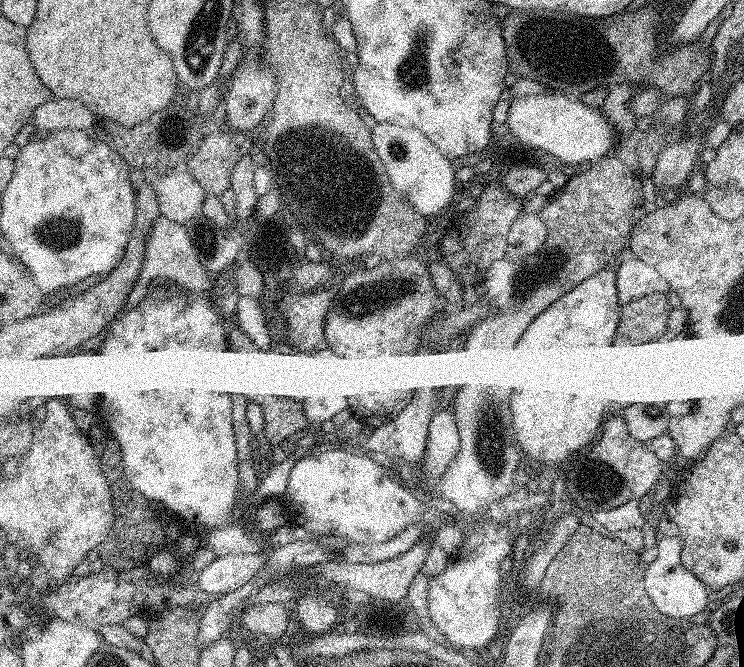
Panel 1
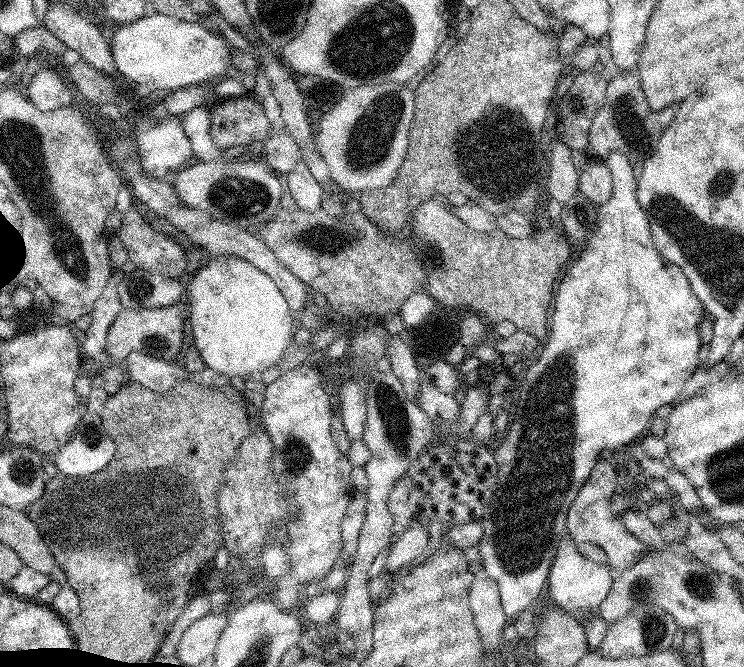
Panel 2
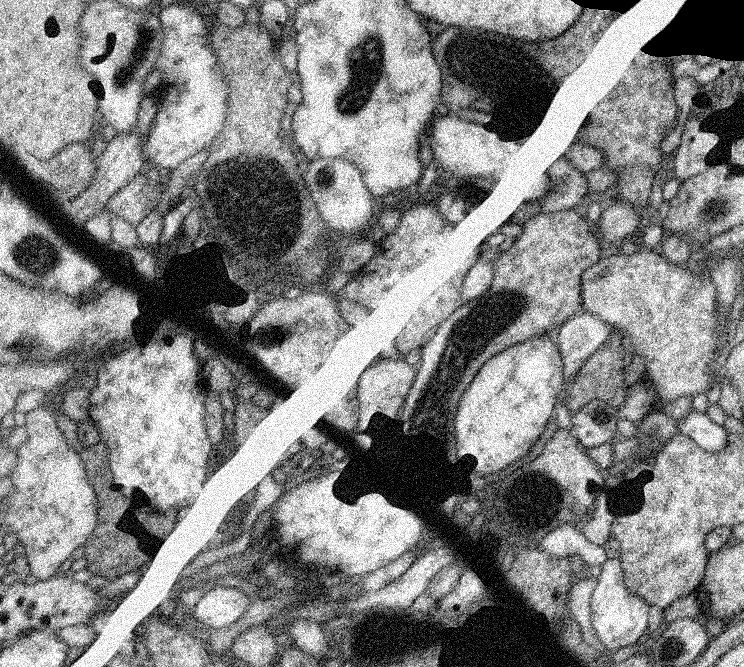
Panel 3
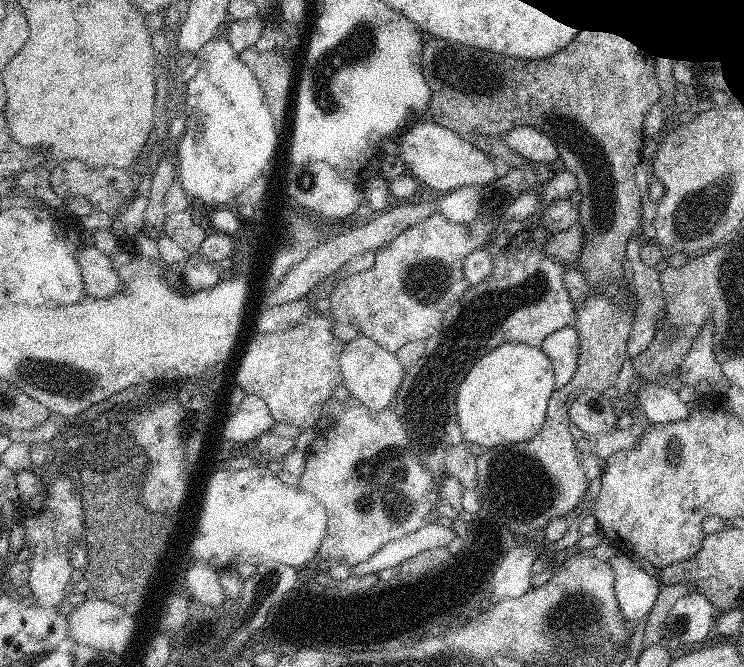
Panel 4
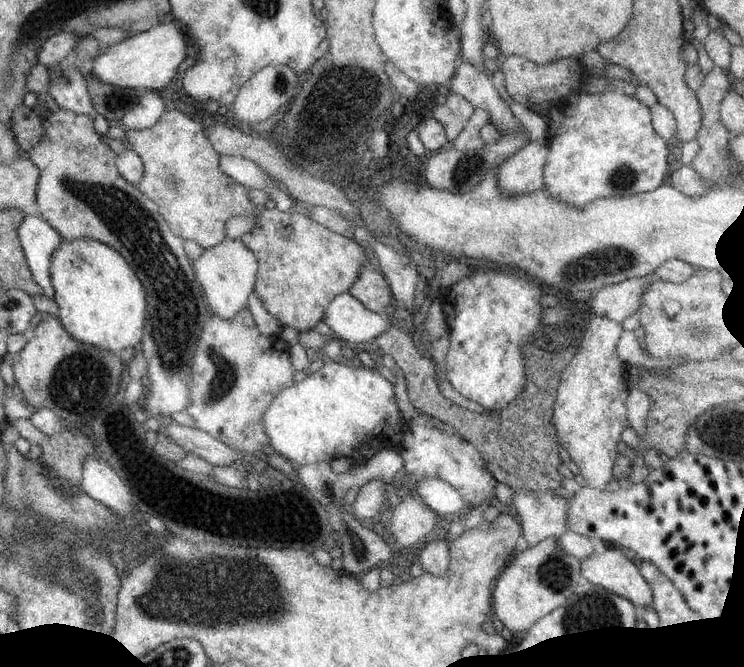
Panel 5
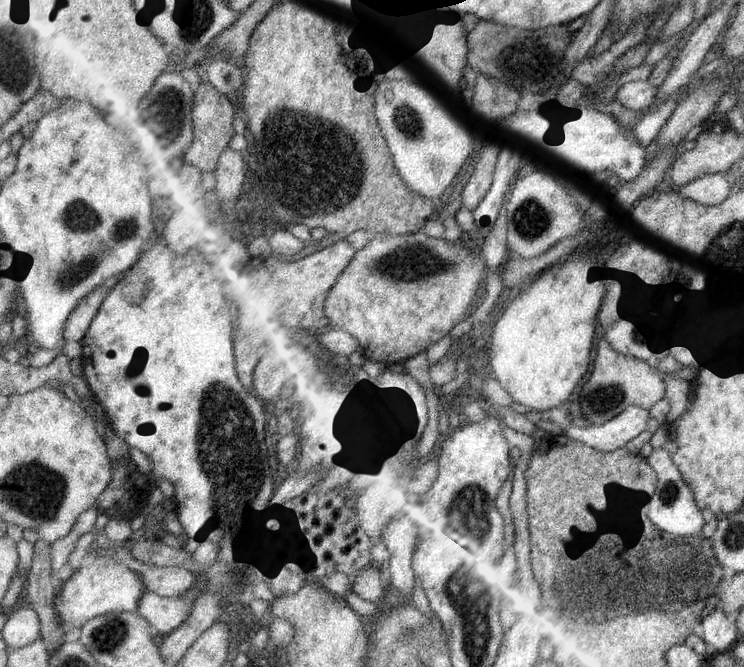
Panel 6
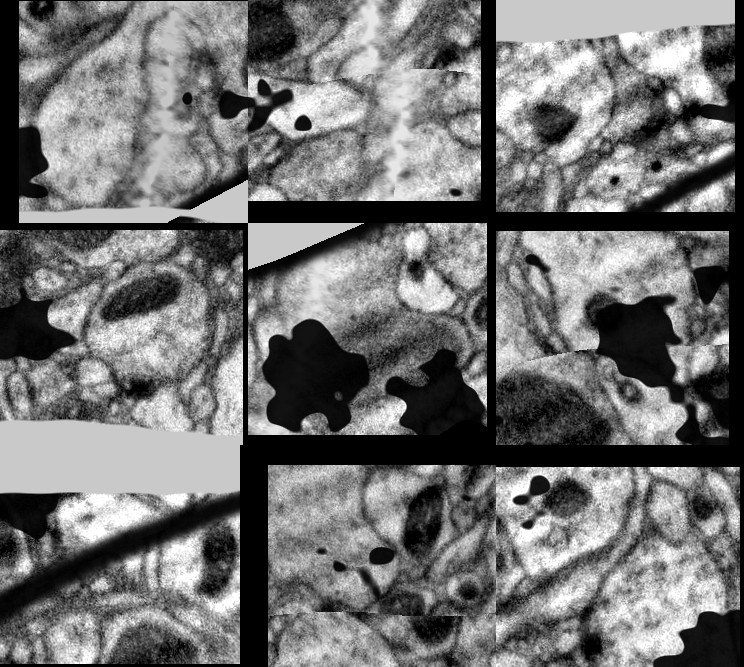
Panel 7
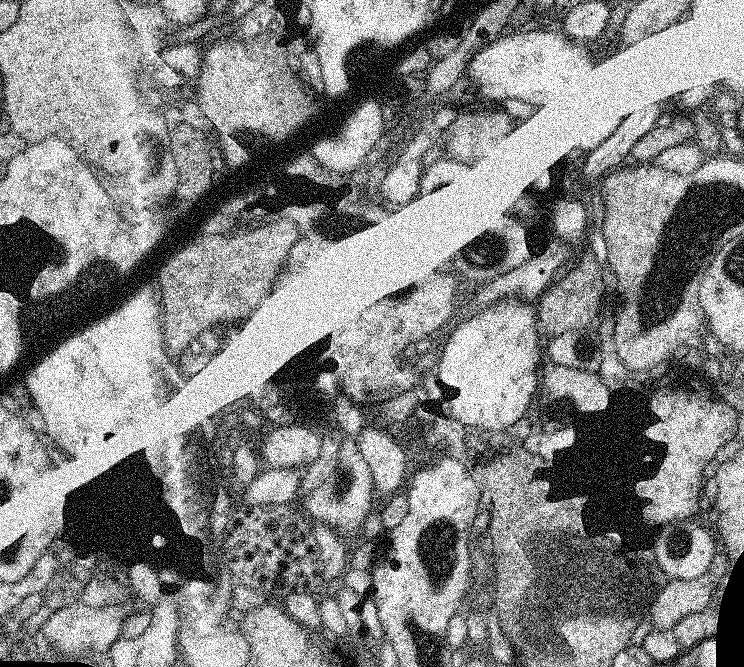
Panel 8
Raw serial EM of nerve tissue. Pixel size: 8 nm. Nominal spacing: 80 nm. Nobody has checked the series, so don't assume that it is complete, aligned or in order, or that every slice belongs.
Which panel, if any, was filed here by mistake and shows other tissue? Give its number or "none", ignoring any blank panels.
none

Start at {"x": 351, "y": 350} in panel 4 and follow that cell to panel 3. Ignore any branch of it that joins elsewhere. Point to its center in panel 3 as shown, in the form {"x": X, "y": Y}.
{"x": 382, "y": 388}

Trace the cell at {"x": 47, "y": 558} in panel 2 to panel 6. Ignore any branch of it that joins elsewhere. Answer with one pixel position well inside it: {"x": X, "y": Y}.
{"x": 743, "y": 588}

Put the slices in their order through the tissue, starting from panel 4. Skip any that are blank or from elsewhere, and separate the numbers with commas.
4, 5, 3, 1, 7, 6, 8, 2

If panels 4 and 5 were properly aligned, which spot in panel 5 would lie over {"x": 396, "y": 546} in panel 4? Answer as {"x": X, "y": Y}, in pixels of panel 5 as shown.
{"x": 203, "y": 444}

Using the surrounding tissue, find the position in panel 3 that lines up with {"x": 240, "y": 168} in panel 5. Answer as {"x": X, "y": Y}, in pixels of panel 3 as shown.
{"x": 349, "y": 259}

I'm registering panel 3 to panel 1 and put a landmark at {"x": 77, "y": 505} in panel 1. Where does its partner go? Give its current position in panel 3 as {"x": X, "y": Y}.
{"x": 57, "y": 508}

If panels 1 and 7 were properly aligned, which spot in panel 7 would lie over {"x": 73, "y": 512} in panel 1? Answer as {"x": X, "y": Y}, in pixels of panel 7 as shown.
{"x": 582, "y": 100}

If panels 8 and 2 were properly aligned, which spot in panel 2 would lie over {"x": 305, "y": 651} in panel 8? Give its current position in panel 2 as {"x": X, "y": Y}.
{"x": 411, "y": 583}

